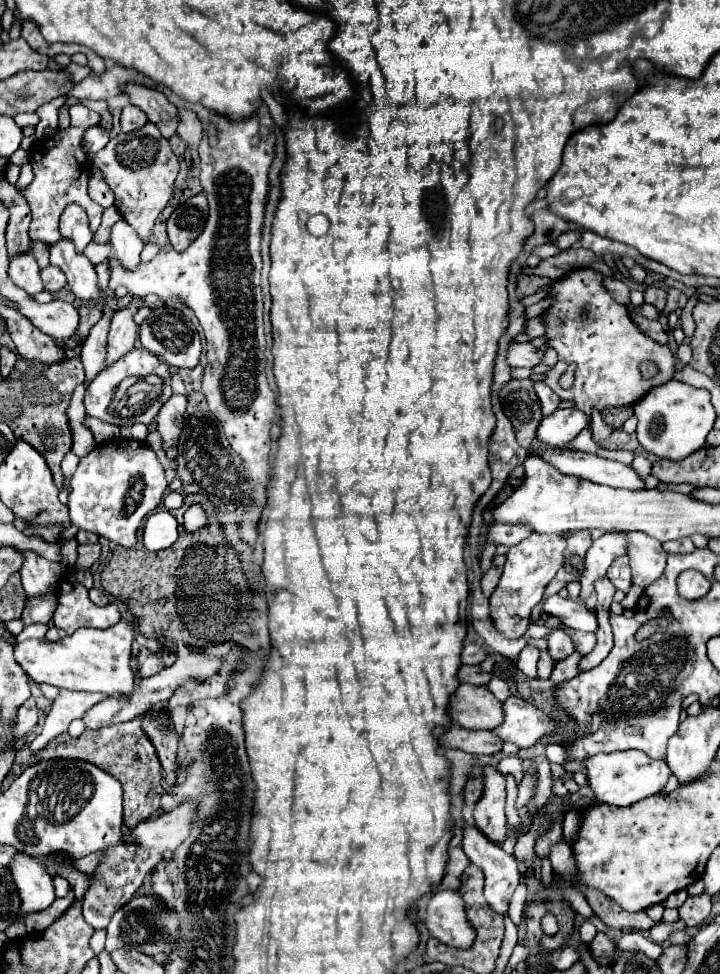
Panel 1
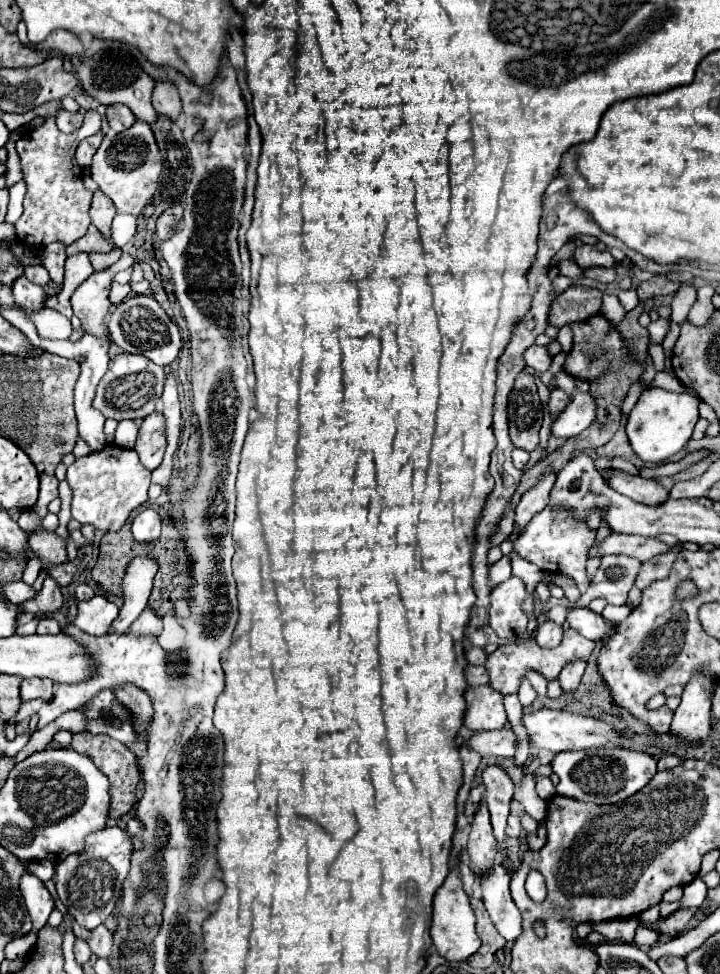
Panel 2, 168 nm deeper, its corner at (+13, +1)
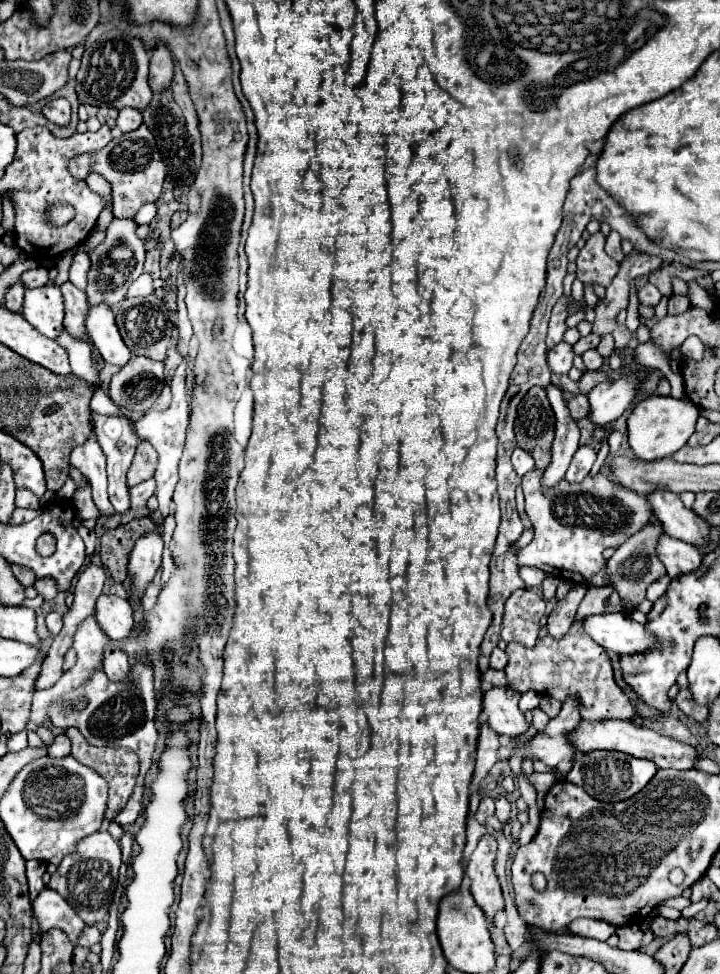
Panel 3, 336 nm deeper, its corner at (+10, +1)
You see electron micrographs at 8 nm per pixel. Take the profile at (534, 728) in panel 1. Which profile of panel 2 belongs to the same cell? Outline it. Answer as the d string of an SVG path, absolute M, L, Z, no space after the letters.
M540 708L534 712L524 712L522 714L522 724L528 732L528 740L533 750L536 750L536 758L542 765L549 765L558 752L564 750L586 750L586 748L598 748L598 746L620 746L622 740L618 732L596 718L588 716L578 716L572 712L562 712L562 710L550 710L550 708Z

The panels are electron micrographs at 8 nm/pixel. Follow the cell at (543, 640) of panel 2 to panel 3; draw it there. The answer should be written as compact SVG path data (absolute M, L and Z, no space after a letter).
M571 584L571 590L565 598L561 598L557 602L557 606L553 608L553 612L549 614L549 622L547 622L547 630L549 630L549 636L553 638L563 638L573 620L575 620L575 614L577 614L577 608L579 608L579 602L583 600L587 592L587 584Z

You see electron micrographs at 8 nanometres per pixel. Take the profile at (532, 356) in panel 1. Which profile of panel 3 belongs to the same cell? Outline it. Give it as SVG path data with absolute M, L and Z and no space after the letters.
M561 342L547 352L547 364L553 370L553 374L567 374L573 366L573 358L575 358L573 346L567 342Z

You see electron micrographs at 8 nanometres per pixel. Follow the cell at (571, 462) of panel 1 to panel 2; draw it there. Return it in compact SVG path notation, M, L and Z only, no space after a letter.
M610 468L606 474L608 474L608 486L632 500L644 504L662 504L662 500L666 500L668 496L668 492L654 480L646 480L642 476L634 476L616 468Z

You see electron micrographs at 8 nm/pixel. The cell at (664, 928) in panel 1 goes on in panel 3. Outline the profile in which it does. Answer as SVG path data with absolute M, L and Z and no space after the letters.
M631 924L631 926L619 926L617 936L619 936L617 948L621 948L621 950L639 950L643 932L641 932L639 926Z

